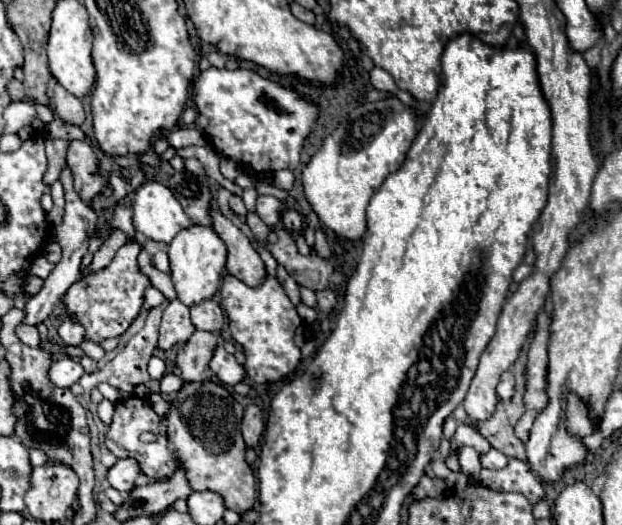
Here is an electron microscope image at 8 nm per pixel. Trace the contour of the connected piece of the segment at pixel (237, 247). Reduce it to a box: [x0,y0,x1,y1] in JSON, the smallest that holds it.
[209,208,265,286]

